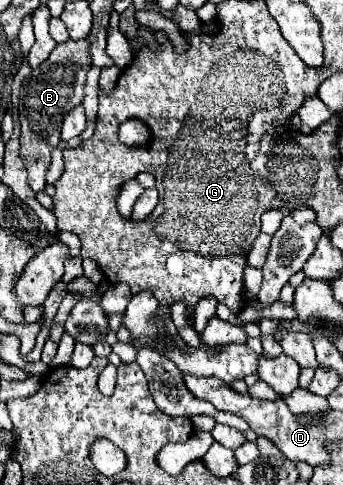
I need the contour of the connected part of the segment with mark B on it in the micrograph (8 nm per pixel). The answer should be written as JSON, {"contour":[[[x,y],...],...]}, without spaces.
{"contour":[[[66,40],[58,44],[48,60],[40,64],[36,70],[30,72],[28,78],[24,78],[20,88],[20,158],[28,170],[28,184],[37,193],[43,191],[47,185],[46,172],[50,164],[50,154],[60,142],[60,120],[82,102],[84,98],[84,82],[86,74],[92,68],[92,56],[88,50],[88,40]]]}

